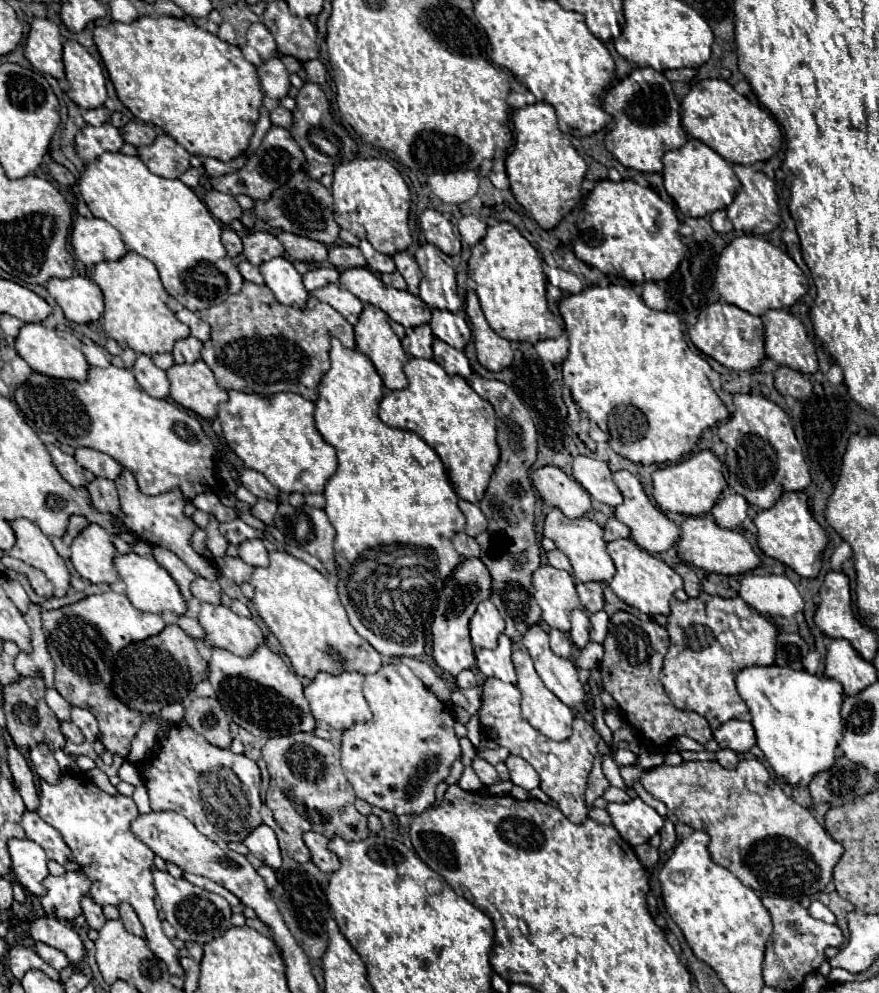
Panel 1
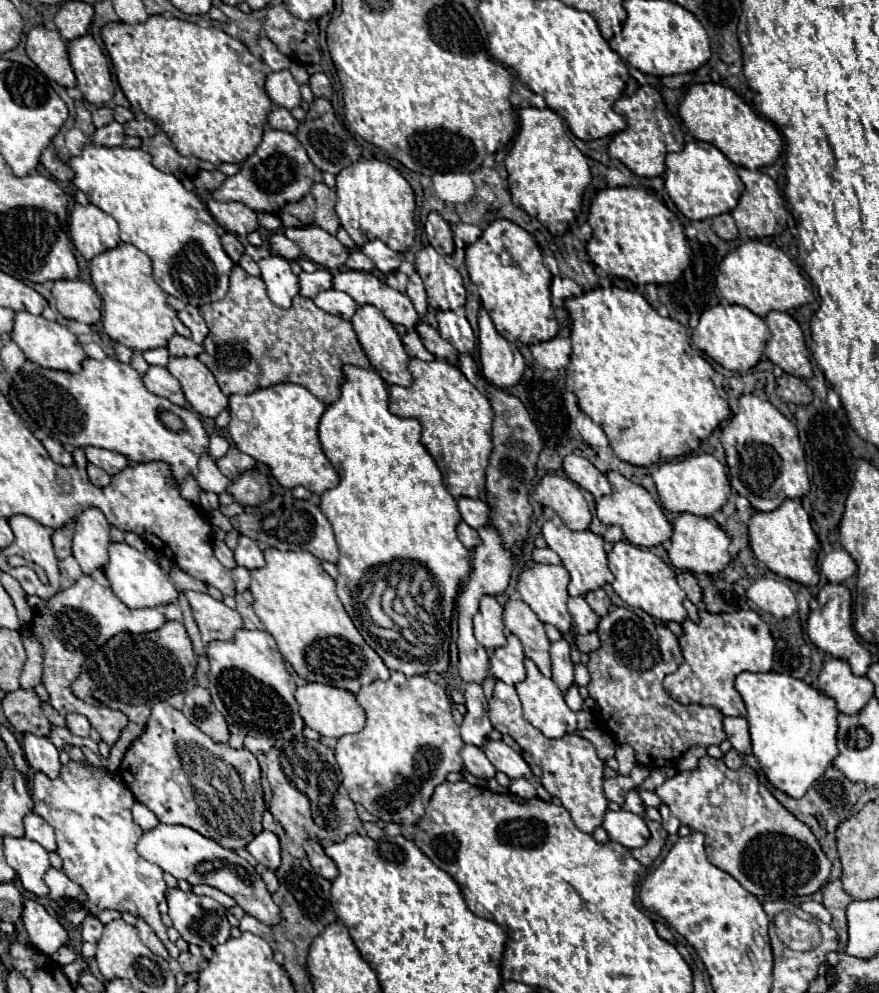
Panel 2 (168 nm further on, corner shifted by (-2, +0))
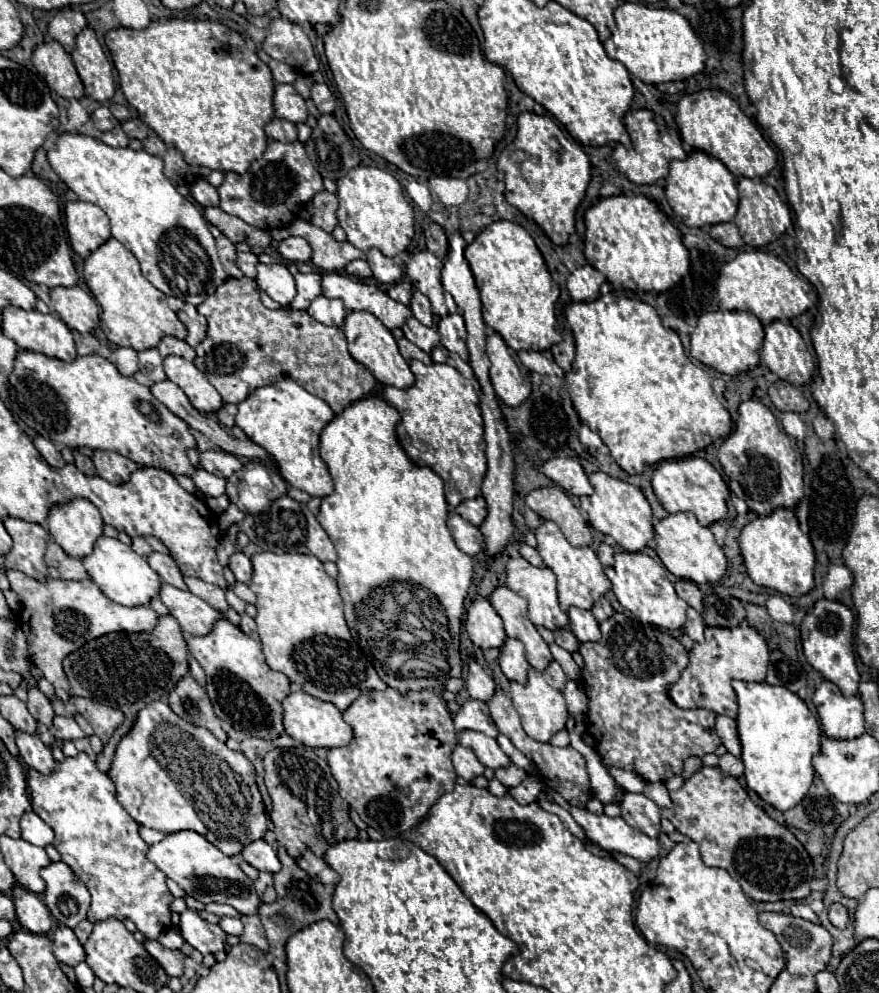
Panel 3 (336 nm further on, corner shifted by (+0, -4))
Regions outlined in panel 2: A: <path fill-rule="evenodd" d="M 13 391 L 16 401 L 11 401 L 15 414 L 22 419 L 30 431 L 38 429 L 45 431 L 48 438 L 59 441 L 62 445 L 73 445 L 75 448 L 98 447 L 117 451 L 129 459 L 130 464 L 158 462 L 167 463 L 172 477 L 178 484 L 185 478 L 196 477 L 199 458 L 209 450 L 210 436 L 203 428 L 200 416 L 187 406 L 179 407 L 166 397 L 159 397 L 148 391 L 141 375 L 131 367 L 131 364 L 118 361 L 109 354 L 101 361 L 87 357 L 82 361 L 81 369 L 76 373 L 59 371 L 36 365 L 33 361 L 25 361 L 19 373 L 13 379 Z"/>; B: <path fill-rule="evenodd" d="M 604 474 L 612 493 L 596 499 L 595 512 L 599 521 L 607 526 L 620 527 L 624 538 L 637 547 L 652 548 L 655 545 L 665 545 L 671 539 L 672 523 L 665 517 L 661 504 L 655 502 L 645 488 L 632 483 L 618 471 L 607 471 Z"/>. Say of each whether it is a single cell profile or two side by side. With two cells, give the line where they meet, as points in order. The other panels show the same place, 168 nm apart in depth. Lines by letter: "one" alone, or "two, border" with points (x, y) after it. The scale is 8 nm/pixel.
A: one
B: one

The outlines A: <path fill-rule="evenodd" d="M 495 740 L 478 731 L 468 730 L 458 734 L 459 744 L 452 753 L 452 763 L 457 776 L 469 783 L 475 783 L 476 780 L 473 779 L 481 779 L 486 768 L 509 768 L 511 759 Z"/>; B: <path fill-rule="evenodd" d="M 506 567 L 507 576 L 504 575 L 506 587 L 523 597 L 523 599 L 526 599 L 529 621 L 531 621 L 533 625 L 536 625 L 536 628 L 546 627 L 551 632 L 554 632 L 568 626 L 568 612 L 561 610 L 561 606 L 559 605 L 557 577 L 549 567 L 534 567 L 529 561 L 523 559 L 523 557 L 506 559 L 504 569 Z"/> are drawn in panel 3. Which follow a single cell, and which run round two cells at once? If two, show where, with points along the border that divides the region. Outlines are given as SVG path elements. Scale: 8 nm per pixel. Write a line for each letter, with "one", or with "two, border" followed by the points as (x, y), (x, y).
A: two, border (459, 744), (467, 746), (485, 768)
B: one

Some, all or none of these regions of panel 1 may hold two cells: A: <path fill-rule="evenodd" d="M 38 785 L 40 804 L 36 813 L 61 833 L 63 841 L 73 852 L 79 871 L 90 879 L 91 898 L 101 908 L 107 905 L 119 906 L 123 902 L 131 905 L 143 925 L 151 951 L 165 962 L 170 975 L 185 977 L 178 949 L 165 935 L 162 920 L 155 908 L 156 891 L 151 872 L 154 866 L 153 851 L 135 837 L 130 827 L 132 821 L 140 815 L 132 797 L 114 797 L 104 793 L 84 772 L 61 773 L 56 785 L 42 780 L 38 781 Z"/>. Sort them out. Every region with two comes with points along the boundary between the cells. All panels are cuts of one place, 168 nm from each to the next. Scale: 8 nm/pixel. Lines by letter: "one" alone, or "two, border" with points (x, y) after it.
A: one

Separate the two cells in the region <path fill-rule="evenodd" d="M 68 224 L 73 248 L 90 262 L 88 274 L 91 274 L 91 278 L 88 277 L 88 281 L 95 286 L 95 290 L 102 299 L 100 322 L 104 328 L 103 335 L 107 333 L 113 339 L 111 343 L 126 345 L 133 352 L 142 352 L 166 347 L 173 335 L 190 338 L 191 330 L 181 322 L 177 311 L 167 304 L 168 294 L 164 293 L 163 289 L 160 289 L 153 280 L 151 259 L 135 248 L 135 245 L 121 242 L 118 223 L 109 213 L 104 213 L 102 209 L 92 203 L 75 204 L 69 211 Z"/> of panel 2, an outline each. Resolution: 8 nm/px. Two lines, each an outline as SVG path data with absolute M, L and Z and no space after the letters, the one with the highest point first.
M92 203L88 205L75 204L71 207L68 224L73 248L89 262L99 253L103 253L107 249L113 249L119 243L122 243L117 221L109 213L104 213L102 209Z
M122 242L113 249L107 249L107 251L99 253L91 259L88 269L88 274L91 274L88 281L95 286L95 290L102 299L102 318L100 322L102 322L104 328L103 335L107 333L113 339L111 343L126 345L133 352L142 352L148 349L166 347L173 335L190 338L191 330L181 322L177 311L167 304L168 294L164 293L163 289L160 289L159 285L153 280L151 259L135 248L135 245Z

